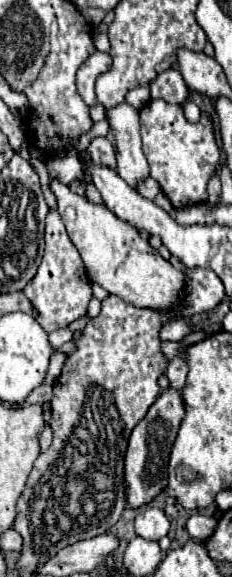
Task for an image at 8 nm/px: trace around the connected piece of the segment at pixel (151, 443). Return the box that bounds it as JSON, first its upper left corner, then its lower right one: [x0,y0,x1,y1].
[123,388,185,508]

